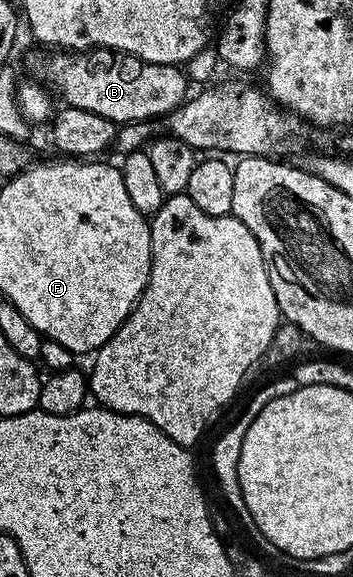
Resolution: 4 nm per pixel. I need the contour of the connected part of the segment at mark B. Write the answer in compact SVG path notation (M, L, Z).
M43 46L27 56L30 79L63 99L64 105L101 114L116 126L154 121L154 116L170 117L188 99L189 81L182 67L154 64L113 48L90 50L48 50Z

